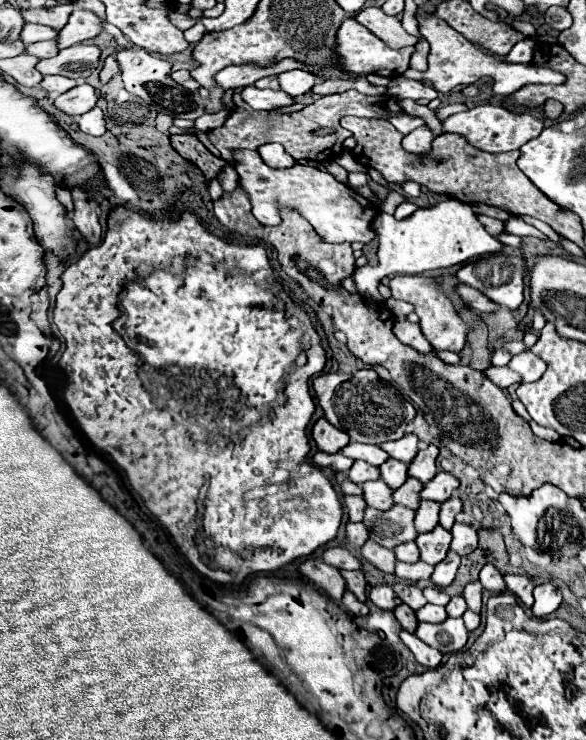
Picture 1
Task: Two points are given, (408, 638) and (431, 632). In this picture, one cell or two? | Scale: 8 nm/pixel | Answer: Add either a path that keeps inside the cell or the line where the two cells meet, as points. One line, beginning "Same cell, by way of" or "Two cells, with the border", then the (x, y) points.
Two cells, with the border (415, 632), (421, 641), (427, 642), (427, 645), (438, 649), (444, 654)

